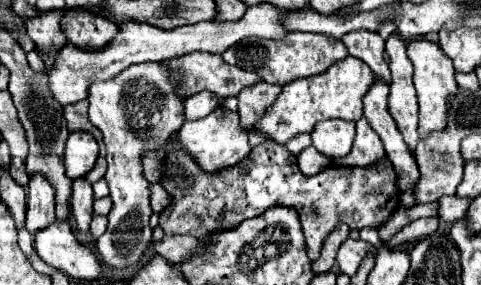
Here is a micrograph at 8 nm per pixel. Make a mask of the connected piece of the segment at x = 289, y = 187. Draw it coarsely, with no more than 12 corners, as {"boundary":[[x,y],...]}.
{"boundary":[[283,144],[207,174],[169,158],[167,236],[207,236],[271,206],[299,212],[317,260],[335,226],[399,208],[389,158],[305,176]]}

